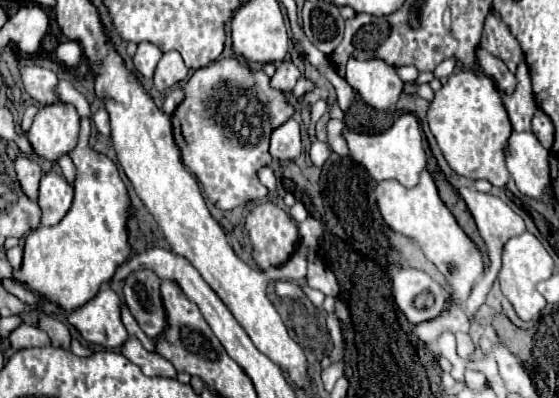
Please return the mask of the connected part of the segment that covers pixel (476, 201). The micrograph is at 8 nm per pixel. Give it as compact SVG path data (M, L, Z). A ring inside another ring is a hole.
M461 187L459 195L467 203L475 225L479 229L479 235L483 237L487 245L487 253L491 259L491 267L485 275L485 279L493 281L499 267L501 267L501 249L507 239L525 233L523 219L511 211L507 203L503 203L499 197L491 193L479 193L475 189Z

